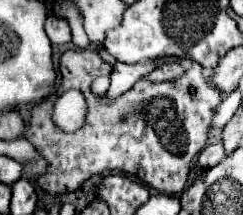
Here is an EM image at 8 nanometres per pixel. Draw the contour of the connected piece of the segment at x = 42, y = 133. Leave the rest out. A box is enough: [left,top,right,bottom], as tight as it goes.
[25,51,225,195]

